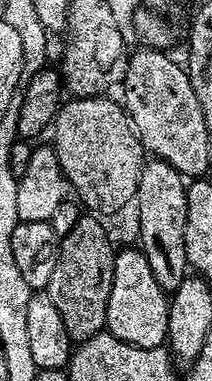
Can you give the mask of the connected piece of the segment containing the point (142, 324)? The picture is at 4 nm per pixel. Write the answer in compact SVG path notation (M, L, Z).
M120 250L113 265L113 289L109 289L109 309L107 310L106 330L134 347L153 349L167 343L167 305L168 292L157 285L149 261L145 261L142 250Z

